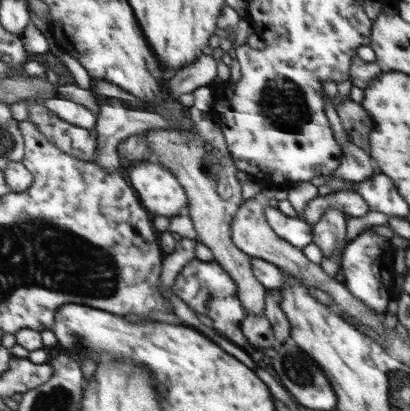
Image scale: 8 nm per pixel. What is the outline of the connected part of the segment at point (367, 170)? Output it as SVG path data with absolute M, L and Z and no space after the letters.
M349 138L344 143L344 156L340 167L332 172L332 176L337 176L342 180L349 180L351 183L363 182L373 176L373 160L366 150L353 144Z

